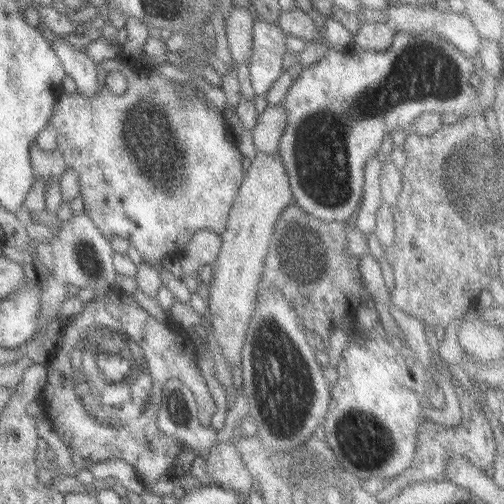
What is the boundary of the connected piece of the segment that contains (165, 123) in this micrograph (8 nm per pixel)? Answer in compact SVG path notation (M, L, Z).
M122 53L114 59L106 59L96 63L98 83L101 84L106 74L110 72L119 72L126 80L126 88L123 94L113 94L104 84L101 90L97 91L92 96L81 96L73 92L73 94L65 95L64 92L56 98L56 103L53 104L53 110L49 117L47 127L55 132L55 148L51 151L40 149L35 140L29 145L29 162L31 163L31 173L33 173L34 181L37 179L43 181L43 191L48 187L51 181L59 180L62 176L62 171L69 168L75 172L77 179L78 194L81 197L84 206L84 213L91 219L95 228L103 235L103 238L111 240L111 236L119 236L123 240L127 240L128 246L133 246L140 255L143 262L149 265L159 263L161 258L175 258L175 254L184 247L184 244L191 238L191 235L197 230L205 229L215 234L223 232L231 203L235 198L240 181L243 178L243 172L240 171L240 159L237 153L237 145L235 137L231 133L227 123L226 116L221 115L215 107L212 107L209 102L204 99L201 91L190 96L184 96L178 92L178 83L172 80L164 80L156 74L150 74L146 70L142 70L136 63L129 64L121 57Z

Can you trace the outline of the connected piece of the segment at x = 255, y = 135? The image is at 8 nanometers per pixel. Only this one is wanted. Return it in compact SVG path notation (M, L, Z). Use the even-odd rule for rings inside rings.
M281 105L266 106L258 113L255 124L250 129L253 148L263 154L275 154L284 128L285 113Z

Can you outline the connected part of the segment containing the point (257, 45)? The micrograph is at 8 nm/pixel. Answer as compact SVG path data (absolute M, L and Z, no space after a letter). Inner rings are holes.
M254 19L251 29L251 52L244 60L249 84L255 96L264 96L284 69L281 60L285 49L285 35L275 24Z

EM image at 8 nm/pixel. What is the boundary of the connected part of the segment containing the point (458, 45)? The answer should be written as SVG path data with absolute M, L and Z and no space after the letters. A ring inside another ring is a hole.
M390 4L386 6L386 9L374 15L391 24L394 27L394 31L402 30L405 33L409 33L411 37L417 36L419 32L435 32L439 38L443 38L445 42L449 42L455 50L459 51L467 60L470 60L474 68L475 76L479 78L481 86L483 88L477 88L477 94L479 94L479 106L481 110L485 110L487 106L483 104L489 104L493 100L493 78L489 76L489 73L483 72L481 68L481 61L477 56L477 46L479 46L479 38L473 30L473 26L469 24L469 19L463 14L451 14L448 10L439 9L439 7L432 9L429 6L424 6L423 8L417 8L417 6L403 6L403 4L397 4L397 6L391 6Z

